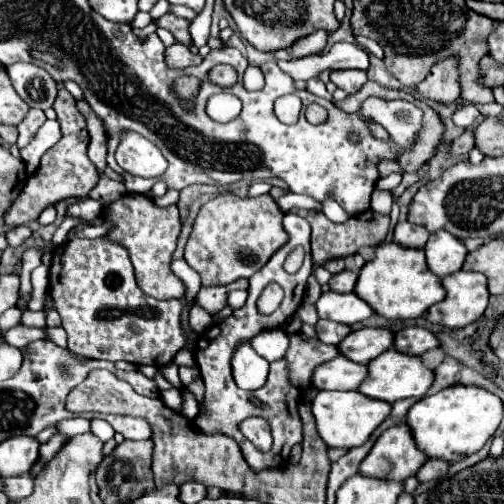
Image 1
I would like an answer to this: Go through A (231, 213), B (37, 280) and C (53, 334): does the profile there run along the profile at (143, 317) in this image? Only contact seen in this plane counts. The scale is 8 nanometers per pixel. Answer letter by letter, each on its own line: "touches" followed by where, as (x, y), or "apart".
A: touches (194, 271)
B: touches (48, 276)
C: touches (66, 334)

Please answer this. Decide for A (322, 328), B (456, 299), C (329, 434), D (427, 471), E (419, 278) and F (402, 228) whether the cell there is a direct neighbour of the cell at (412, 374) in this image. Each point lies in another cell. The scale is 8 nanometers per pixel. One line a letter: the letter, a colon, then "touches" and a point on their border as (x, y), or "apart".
A: apart
B: apart
C: touches (373, 397)
D: apart
E: apart
F: apart

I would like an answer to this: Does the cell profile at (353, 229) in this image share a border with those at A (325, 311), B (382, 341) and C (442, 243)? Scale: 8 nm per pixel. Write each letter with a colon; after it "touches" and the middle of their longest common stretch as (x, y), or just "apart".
A: apart
B: apart
C: apart

